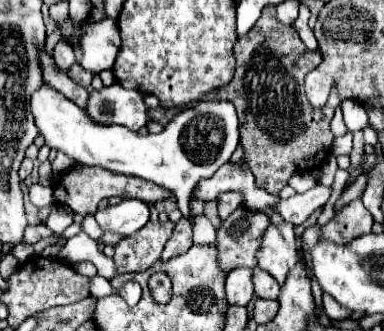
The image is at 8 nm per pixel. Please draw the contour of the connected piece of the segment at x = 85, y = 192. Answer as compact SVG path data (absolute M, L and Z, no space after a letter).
M74 167L66 173L62 173L56 181L54 181L54 199L48 207L38 211L38 219L40 223L44 223L52 211L54 205L68 205L74 213L86 215L86 213L94 213L98 209L98 203L102 199L110 199L110 197L132 197L132 199L140 199L140 201L148 201L148 203L156 203L158 199L166 199L172 193L166 191L164 187L158 187L150 181L144 181L140 177L130 177L130 175L120 175L120 173L112 173L100 167Z

